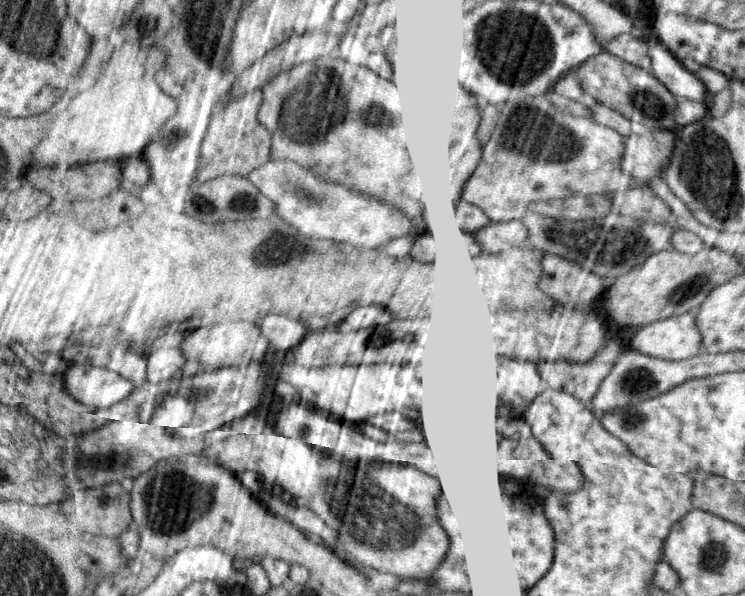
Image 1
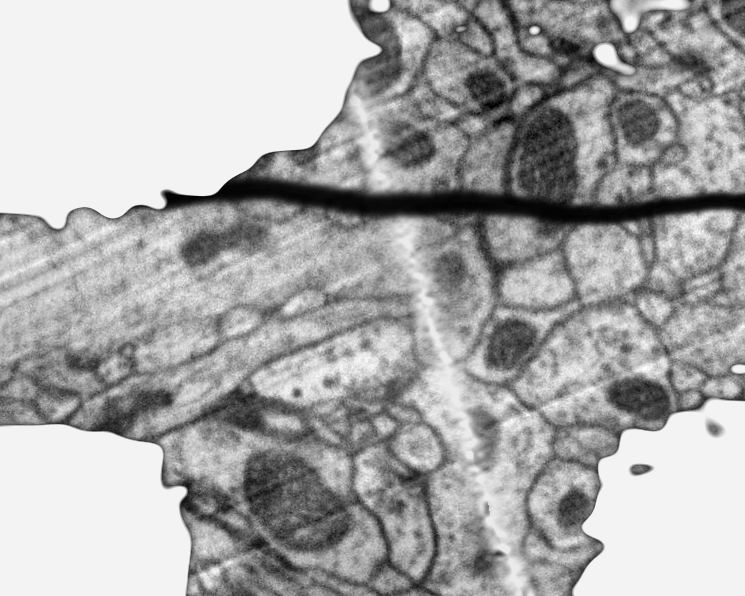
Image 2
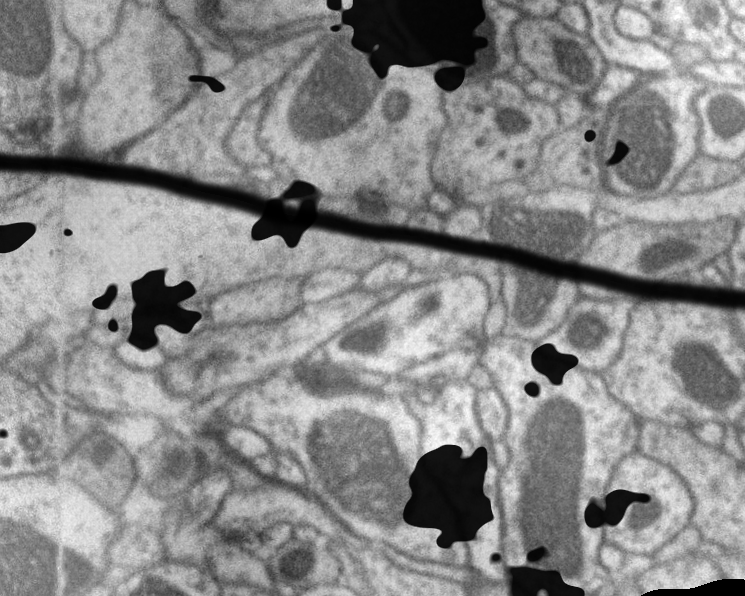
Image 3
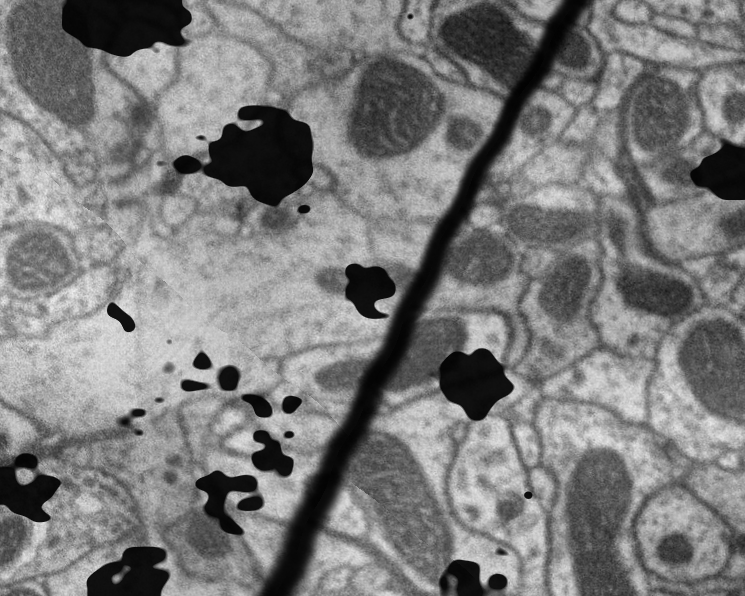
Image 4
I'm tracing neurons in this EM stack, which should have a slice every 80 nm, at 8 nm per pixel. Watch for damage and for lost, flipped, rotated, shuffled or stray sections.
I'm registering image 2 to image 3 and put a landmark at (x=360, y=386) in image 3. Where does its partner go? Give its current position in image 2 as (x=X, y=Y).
(x=289, y=421)

